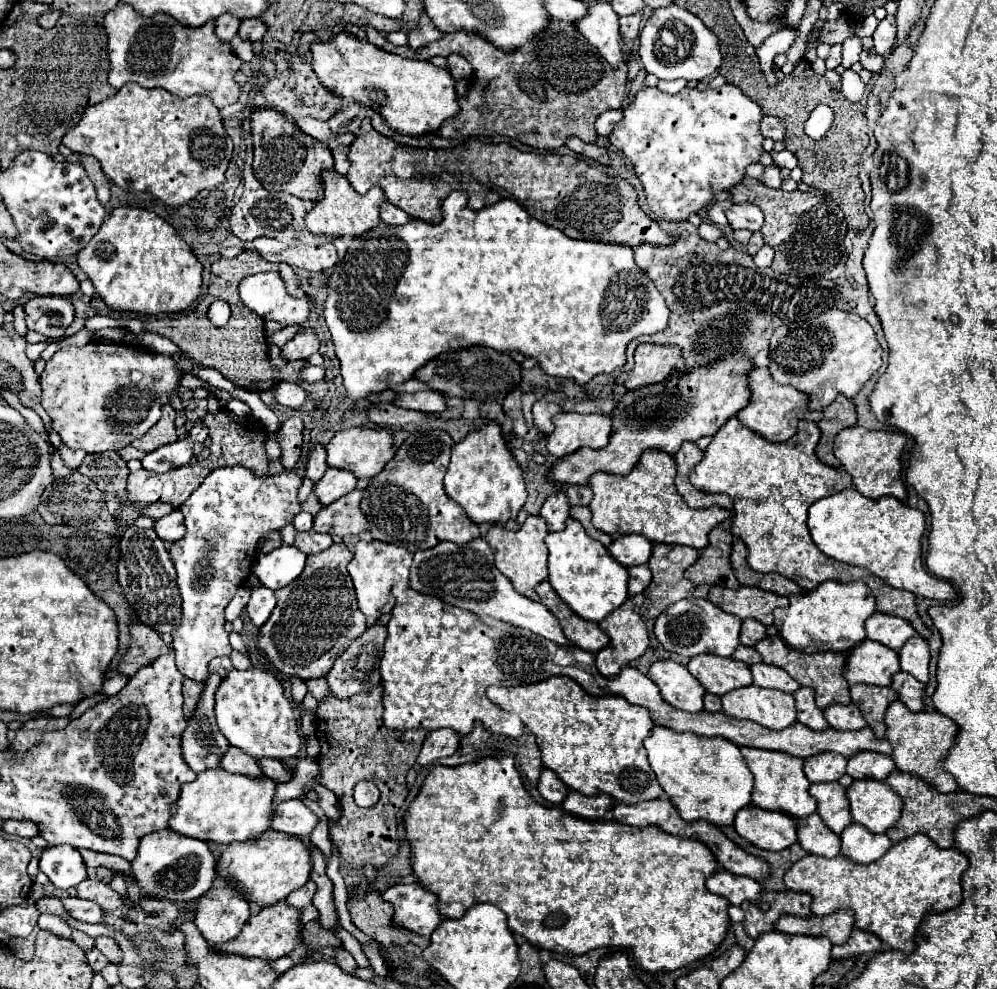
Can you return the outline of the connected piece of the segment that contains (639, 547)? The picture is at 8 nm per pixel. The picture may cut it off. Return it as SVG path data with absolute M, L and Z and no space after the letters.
M629 534L629 536L621 536L617 540L613 540L607 546L609 554L621 562L623 566L637 566L637 564L645 564L651 556L651 542L645 540L645 536L639 534Z

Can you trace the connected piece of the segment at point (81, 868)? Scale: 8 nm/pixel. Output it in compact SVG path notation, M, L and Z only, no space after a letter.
M49 846L39 858L39 868L55 888L73 888L87 878L87 866L73 846Z

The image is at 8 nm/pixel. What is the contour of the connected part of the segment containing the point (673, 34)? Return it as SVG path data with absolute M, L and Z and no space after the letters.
M677 4L657 8L641 28L639 38L639 56L647 74L655 74L661 80L703 80L721 64L721 52L713 32L695 14Z

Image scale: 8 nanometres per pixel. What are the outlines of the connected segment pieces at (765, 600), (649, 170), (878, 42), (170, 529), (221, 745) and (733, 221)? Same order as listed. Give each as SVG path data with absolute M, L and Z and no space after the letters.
M711 586L709 600L721 610L735 614L739 618L755 618L763 624L773 624L773 610L781 606L789 606L785 596L777 596L775 592L765 592L761 588L739 586L737 590Z
M725 84L715 90L697 90L687 86L677 94L665 94L659 88L645 86L623 110L623 120L609 134L609 142L629 158L643 184L649 210L661 220L681 222L715 202L719 192L741 184L747 166L759 162L765 140L759 130L763 116L763 110L733 84Z
M887 14L879 22L879 26L873 34L873 42L875 42L875 52L877 54L885 56L885 54L891 52L891 48L895 44L895 16L893 14Z
M173 510L171 514L159 518L159 520L155 522L155 532L157 532L157 536L159 536L163 542L169 542L169 544L181 540L181 538L185 536L185 532L187 532L187 530L185 530L185 524L183 524L181 512L179 512L179 510Z
M211 674L205 682L201 700L183 732L183 758L191 770L201 772L205 768L219 768L221 758L229 750L229 740L219 732L215 724L215 688L221 684L221 676Z
M733 204L731 208L725 210L725 214L727 214L729 226L733 230L745 228L745 230L755 232L755 230L759 230L763 226L763 214L753 204Z

